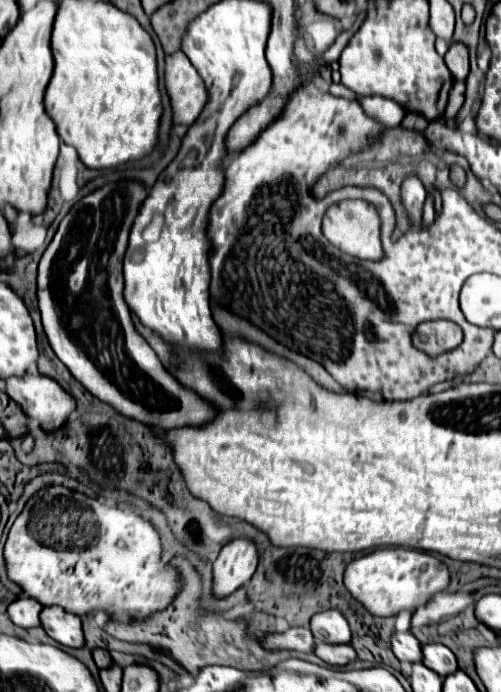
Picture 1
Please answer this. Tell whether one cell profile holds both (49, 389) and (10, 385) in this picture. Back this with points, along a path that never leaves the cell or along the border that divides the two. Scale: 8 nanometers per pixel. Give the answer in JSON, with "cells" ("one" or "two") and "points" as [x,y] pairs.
{"cells":"one","points":[[30,387]]}

